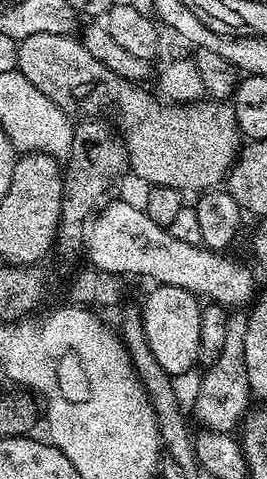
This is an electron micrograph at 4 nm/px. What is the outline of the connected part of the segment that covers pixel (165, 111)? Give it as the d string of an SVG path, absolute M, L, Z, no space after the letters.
M68 33L20 38L16 70L67 114L82 113L82 118L97 119L110 109L117 116L115 128L125 143L132 176L146 181L146 186L171 187L185 195L200 195L218 188L228 178L241 152L243 134L237 127L232 104L214 99L163 103L160 96L149 94L140 84L115 75Z

